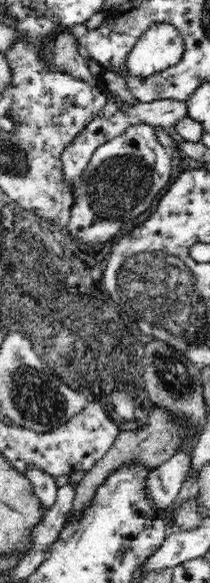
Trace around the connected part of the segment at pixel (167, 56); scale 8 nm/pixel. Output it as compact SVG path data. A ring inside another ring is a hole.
M157 22L132 47L126 64L134 76L147 77L178 64L184 54L184 41L175 26Z

